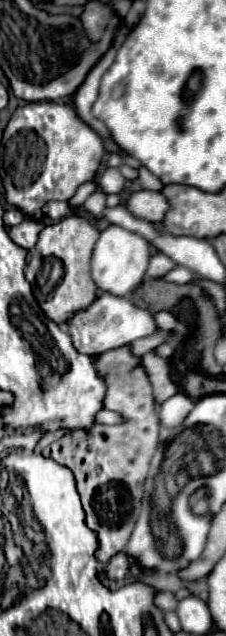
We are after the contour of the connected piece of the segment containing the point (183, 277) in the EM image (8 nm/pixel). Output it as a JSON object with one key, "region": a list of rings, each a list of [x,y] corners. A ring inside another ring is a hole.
{"region":[[[175,267],[175,269],[169,271],[163,279],[165,279],[165,281],[171,281],[171,283],[177,283],[177,285],[183,285],[183,283],[189,283],[193,277],[197,277],[197,275],[191,273],[187,267]]]}

